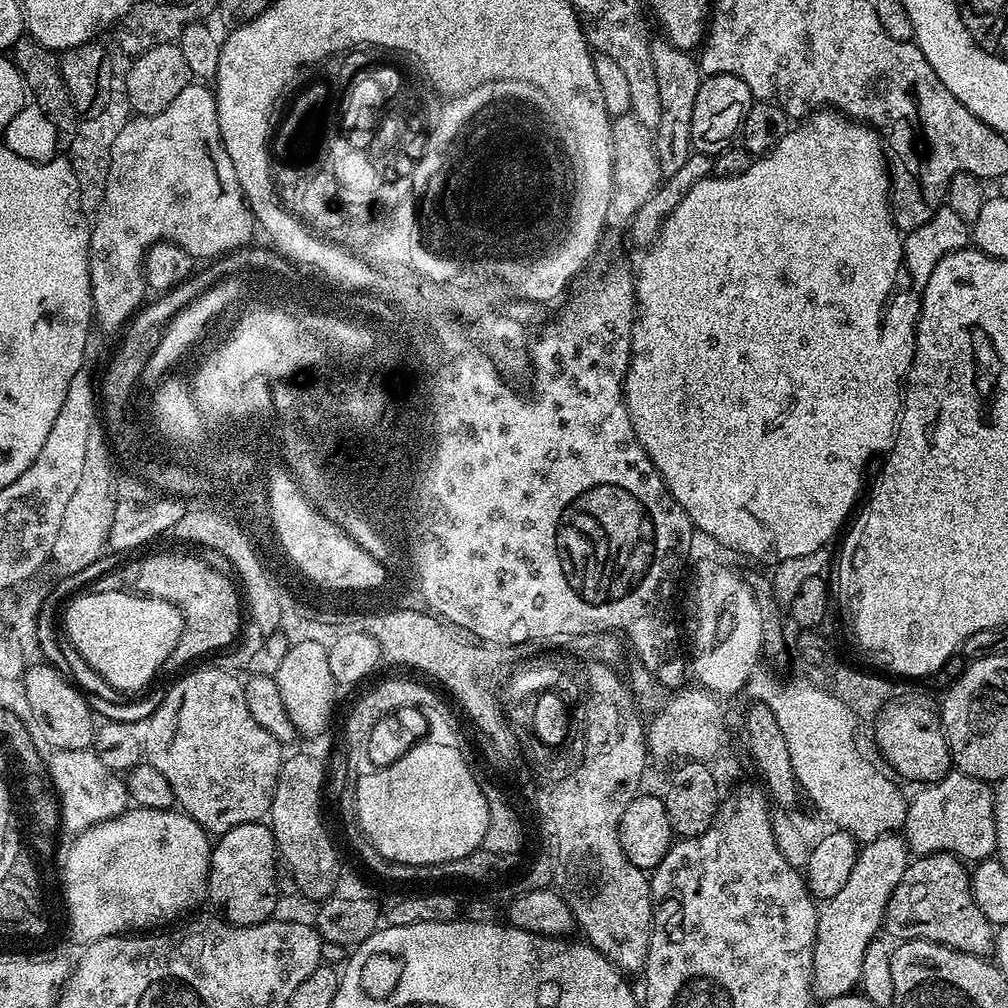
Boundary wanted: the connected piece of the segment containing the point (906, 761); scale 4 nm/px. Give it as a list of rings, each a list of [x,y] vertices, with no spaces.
[[[904,696],[904,700],[888,704],[888,708],[884,708],[884,716],[878,718],[878,735],[884,753],[889,755],[896,768],[900,768],[900,772],[904,772],[904,782],[914,782],[916,786],[937,784],[953,771],[940,712],[932,712],[932,708],[928,708],[928,700],[920,700],[920,696]]]

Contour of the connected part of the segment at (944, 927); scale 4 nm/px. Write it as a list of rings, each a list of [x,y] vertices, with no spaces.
[[[932,852],[909,863],[902,882],[888,900],[884,928],[900,942],[928,940],[985,958],[995,951],[996,932],[974,902],[971,873],[965,861],[950,852]]]

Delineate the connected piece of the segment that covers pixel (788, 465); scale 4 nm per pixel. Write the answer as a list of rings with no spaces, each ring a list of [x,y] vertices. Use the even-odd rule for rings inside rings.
[[[835,110],[813,111],[811,115],[801,119],[797,124],[800,124],[797,128],[796,125],[789,127],[788,133],[770,151],[755,157],[752,165],[742,174],[737,176],[709,175],[704,180],[694,182],[674,210],[665,217],[655,240],[644,253],[649,252],[640,260],[640,269],[637,267],[634,272],[638,311],[632,326],[632,357],[628,362],[628,373],[624,376],[624,405],[628,407],[634,434],[646,450],[650,462],[654,462],[658,474],[664,480],[672,497],[678,502],[678,506],[682,506],[688,517],[692,519],[693,529],[700,531],[701,528],[710,539],[717,540],[722,547],[733,548],[734,551],[749,556],[749,561],[759,562],[764,566],[767,566],[766,564],[775,566],[786,558],[798,558],[798,556],[813,553],[819,548],[829,547],[833,543],[831,540],[836,535],[837,537],[841,535],[842,529],[849,523],[857,507],[856,499],[859,498],[860,487],[864,484],[864,467],[867,466],[868,459],[871,456],[878,455],[879,457],[881,454],[891,452],[892,443],[896,441],[896,430],[900,422],[902,407],[902,383],[912,365],[912,358],[890,358],[885,344],[880,344],[880,335],[876,325],[876,316],[880,313],[880,300],[884,300],[884,292],[888,292],[888,284],[892,284],[892,272],[896,272],[896,260],[904,260],[902,233],[892,217],[890,164],[886,159],[885,145],[875,128]]]

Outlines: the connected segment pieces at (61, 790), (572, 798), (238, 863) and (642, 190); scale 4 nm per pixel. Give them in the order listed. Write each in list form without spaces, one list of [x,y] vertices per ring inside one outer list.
[[[83,748],[82,750],[55,749],[47,757],[48,779],[51,780],[51,787],[59,799],[60,818],[63,827],[69,828],[72,834],[79,834],[86,831],[90,826],[106,822],[115,816],[121,816],[129,807],[128,785],[117,773],[111,772],[104,763],[99,760],[95,752]]]
[[[578,776],[568,788],[541,792],[534,797],[544,828],[552,835],[552,884],[564,886],[559,893],[573,912],[575,927],[588,935],[587,943],[595,946],[615,968],[625,974],[640,974],[650,950],[654,905],[649,873],[634,866],[620,845],[620,819],[631,801],[628,778],[612,776]]]
[[[267,823],[234,826],[215,841],[208,867],[207,899],[220,909],[219,915],[230,924],[260,924],[269,919],[278,903],[275,878],[278,867],[276,839]]]
[[[631,114],[617,116],[612,121],[612,197],[610,213],[624,222],[631,221],[662,182],[656,161],[656,141],[653,129],[642,126]]]

